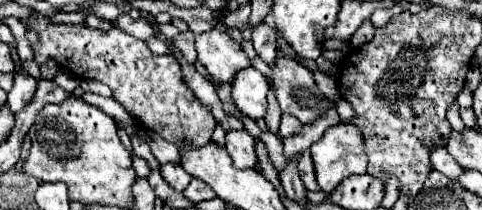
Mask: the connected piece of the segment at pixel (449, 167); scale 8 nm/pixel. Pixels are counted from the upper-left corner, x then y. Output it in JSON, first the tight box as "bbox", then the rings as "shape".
{"bbox":[431,148,465,182],"shape":[[[435,148],[431,152],[431,162],[433,162],[433,168],[439,170],[441,174],[445,174],[451,182],[459,182],[459,178],[463,176],[465,168],[459,166],[455,162],[455,158],[445,150],[445,148]]]}

